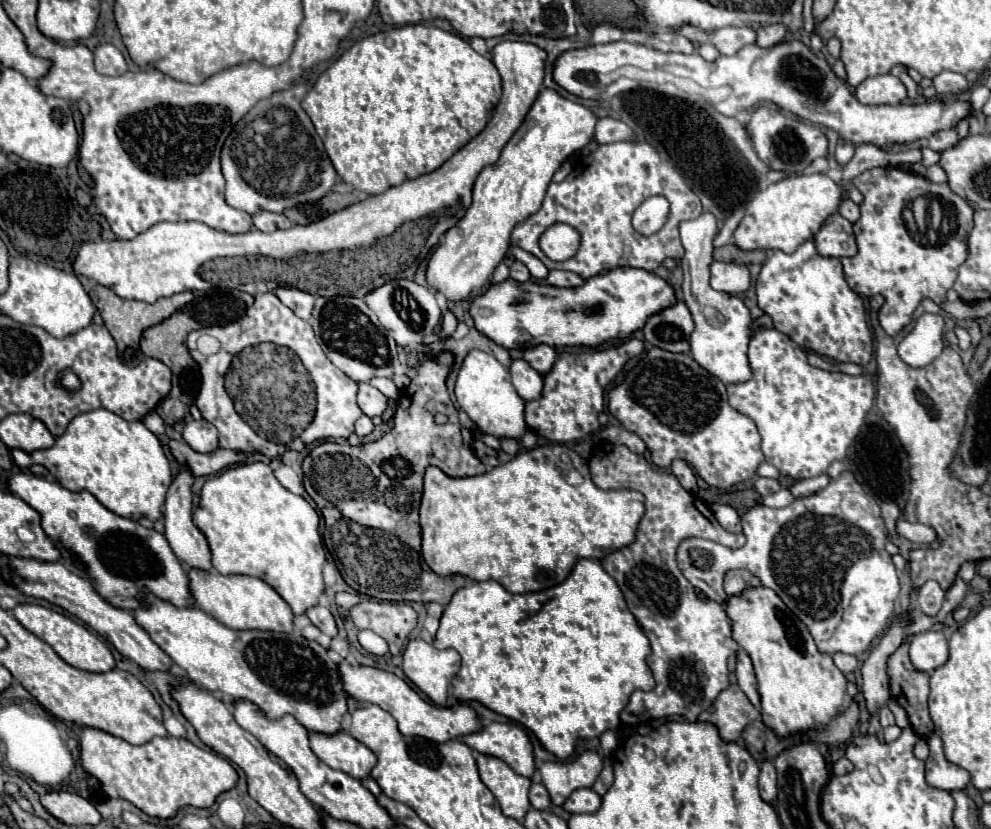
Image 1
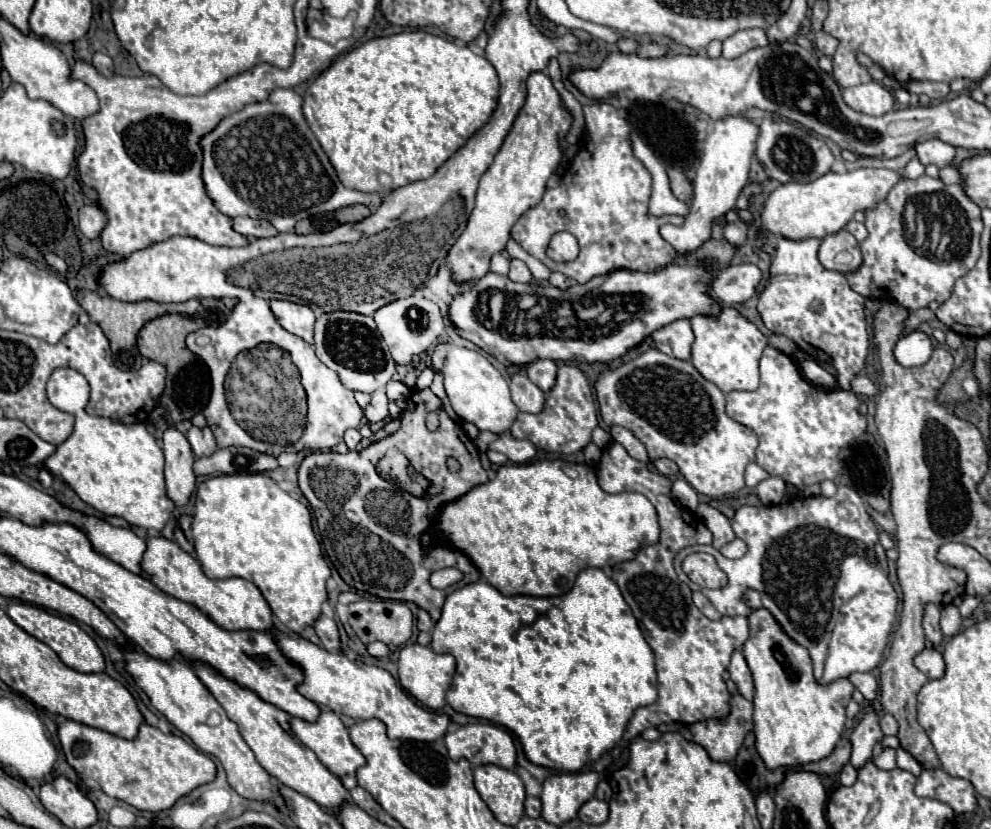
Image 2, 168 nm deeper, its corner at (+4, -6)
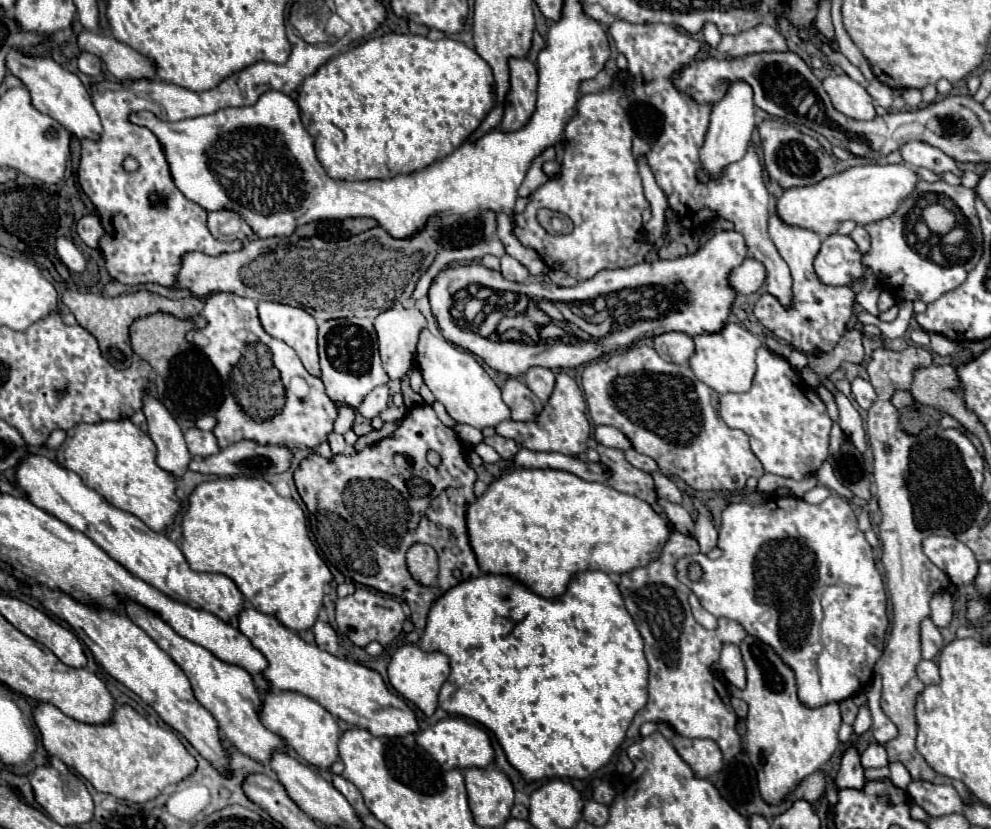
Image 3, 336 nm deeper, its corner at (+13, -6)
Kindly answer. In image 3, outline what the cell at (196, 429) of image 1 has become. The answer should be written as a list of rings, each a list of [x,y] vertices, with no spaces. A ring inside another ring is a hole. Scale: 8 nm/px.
[[[192,427],[184,433],[184,437],[186,437],[188,451],[192,453],[192,457],[206,457],[206,455],[214,455],[220,451],[212,431],[200,431],[200,429]]]

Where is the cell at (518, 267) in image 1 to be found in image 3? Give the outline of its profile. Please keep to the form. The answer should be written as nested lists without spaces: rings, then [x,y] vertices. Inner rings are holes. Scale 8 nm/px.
[[[504,255],[502,259],[502,275],[504,275],[504,279],[508,279],[508,281],[518,281],[518,283],[524,283],[524,281],[528,281],[528,271],[526,271],[526,267],[524,265],[520,265],[514,257],[510,257],[510,255]]]

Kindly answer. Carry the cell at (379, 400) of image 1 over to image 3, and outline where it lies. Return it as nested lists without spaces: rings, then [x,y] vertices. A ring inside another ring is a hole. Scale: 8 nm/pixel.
[[[382,385],[382,387],[376,387],[374,391],[370,391],[370,393],[364,397],[364,401],[362,401],[362,405],[358,407],[358,411],[360,411],[362,417],[372,419],[372,417],[376,417],[378,413],[382,413],[382,411],[388,407],[388,403],[390,403],[388,387]]]

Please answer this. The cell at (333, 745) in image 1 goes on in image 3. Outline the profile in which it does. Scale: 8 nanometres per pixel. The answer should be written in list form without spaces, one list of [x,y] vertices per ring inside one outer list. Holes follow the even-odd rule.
[[[284,691],[284,693],[266,693],[262,701],[260,719],[266,729],[280,735],[290,749],[294,749],[296,755],[306,759],[310,765],[318,769],[330,769],[338,761],[338,739],[340,729],[336,723],[336,717],[330,715],[320,703],[314,699],[308,699],[300,693]]]

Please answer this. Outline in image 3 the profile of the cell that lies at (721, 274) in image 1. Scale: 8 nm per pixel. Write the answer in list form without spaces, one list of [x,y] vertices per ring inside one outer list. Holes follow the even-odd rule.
[[[746,257],[746,259],[742,261],[742,265],[738,265],[738,267],[734,267],[734,269],[730,271],[730,277],[728,277],[728,279],[730,279],[730,285],[732,285],[732,289],[734,289],[736,293],[740,293],[740,295],[750,295],[750,293],[758,291],[760,285],[764,283],[766,271],[764,271],[762,263],[758,263],[756,259]]]

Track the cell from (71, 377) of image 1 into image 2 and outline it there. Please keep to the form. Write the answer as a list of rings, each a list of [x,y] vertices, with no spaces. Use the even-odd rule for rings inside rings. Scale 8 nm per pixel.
[[[57,368],[49,377],[46,393],[57,409],[75,415],[71,437],[57,447],[45,467],[59,475],[91,507],[103,515],[123,517],[127,523],[161,531],[171,519],[175,505],[167,497],[163,479],[163,451],[145,423],[123,425],[119,421],[91,417],[85,413],[90,386],[75,369]]]

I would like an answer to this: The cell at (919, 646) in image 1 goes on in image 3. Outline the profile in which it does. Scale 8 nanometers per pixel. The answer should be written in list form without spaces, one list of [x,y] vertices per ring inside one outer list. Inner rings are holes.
[[[922,659],[916,667],[916,673],[920,677],[920,681],[924,685],[932,685],[932,683],[938,683],[940,681],[940,675],[938,675],[938,665],[934,661],[926,661]]]

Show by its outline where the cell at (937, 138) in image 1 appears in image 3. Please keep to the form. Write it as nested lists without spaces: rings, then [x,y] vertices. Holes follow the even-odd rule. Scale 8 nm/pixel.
[[[910,141],[904,143],[900,149],[904,163],[912,165],[912,167],[926,167],[934,173],[942,173],[942,171],[952,171],[956,175],[960,175],[960,169],[956,167],[956,161],[950,159],[944,151],[922,143],[922,141]]]

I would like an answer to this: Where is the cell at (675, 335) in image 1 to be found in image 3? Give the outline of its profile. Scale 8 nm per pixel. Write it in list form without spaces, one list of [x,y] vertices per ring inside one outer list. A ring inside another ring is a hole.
[[[670,331],[654,337],[654,349],[662,359],[670,363],[688,363],[694,353],[694,341],[686,333]]]

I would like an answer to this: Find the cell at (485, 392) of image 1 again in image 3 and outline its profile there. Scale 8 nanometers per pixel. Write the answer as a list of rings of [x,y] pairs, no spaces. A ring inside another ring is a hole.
[[[424,329],[417,344],[416,362],[424,377],[424,383],[434,393],[434,397],[446,407],[448,415],[456,423],[466,423],[476,429],[484,429],[496,427],[504,419],[510,419],[510,409],[504,405],[498,385],[468,351],[456,347],[454,343],[442,337],[434,337],[428,329]]]

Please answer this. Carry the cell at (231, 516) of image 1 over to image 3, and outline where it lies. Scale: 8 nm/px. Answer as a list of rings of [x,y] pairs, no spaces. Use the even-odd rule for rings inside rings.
[[[224,477],[224,479],[204,481],[204,483],[196,485],[194,491],[190,493],[190,505],[188,505],[188,509],[184,513],[184,519],[182,519],[182,531],[184,531],[184,537],[182,537],[182,553],[184,553],[188,565],[194,571],[198,571],[198,573],[222,573],[222,575],[230,577],[238,585],[238,589],[242,591],[242,595],[246,597],[246,601],[252,603],[254,609],[258,609],[258,611],[262,611],[266,615],[276,617],[284,627],[288,627],[292,631],[306,631],[306,629],[310,629],[314,625],[314,621],[318,617],[318,609],[322,607],[324,585],[332,581],[332,573],[326,567],[326,563],[320,559],[316,547],[312,545],[312,541],[308,537],[308,529],[306,529],[304,511],[300,509],[300,505],[294,499],[286,499],[286,497],[278,495],[268,481],[256,479],[256,477]]]

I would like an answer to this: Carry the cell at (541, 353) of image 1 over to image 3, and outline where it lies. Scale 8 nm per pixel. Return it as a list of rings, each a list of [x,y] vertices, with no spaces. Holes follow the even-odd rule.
[[[530,367],[524,373],[524,383],[538,395],[542,403],[550,397],[550,391],[554,389],[554,373],[546,367]]]

